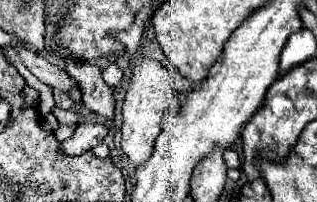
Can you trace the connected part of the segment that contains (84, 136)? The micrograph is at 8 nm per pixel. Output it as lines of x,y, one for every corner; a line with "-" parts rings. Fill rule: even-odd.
88,123
88,125
78,125
74,135
64,141
62,151
66,155
80,155
88,149
94,149
104,137
108,135
108,127
100,123

